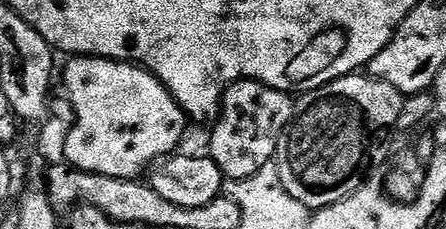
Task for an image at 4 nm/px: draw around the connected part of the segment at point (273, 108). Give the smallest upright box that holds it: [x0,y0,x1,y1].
[210,79,294,180]

